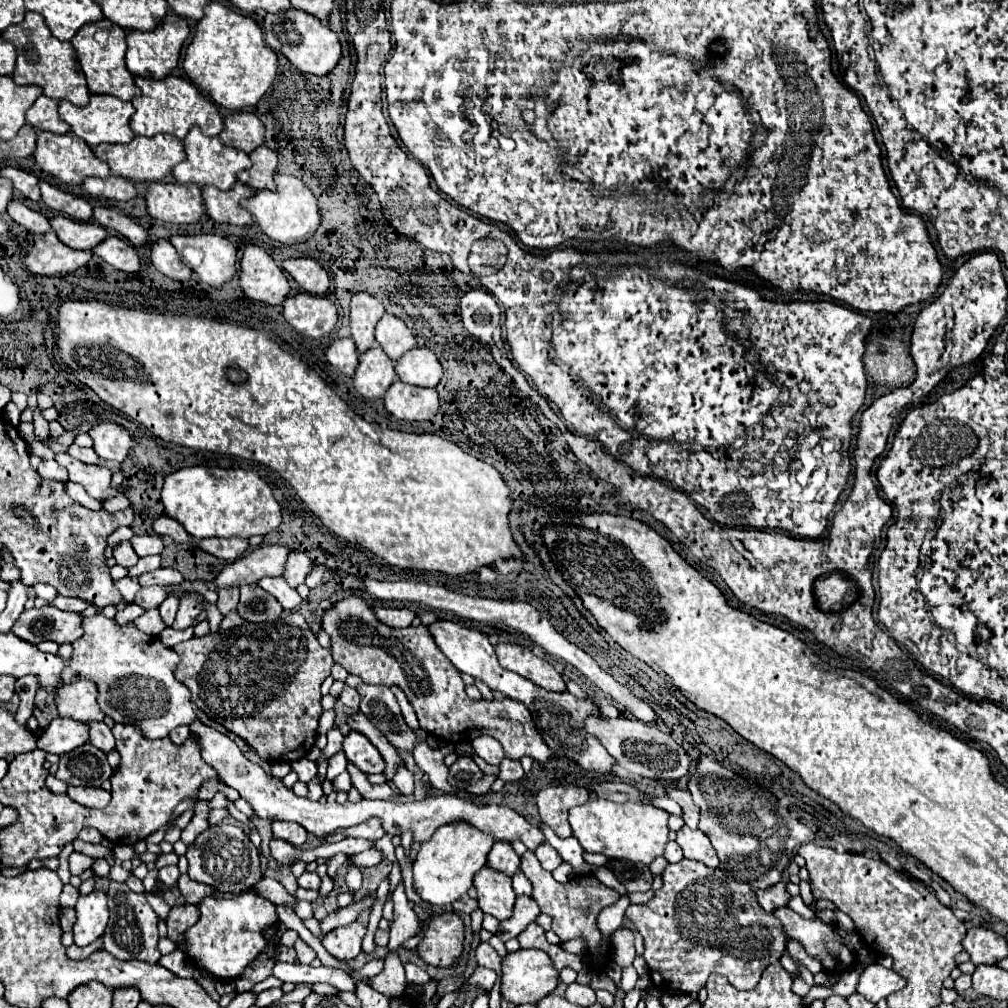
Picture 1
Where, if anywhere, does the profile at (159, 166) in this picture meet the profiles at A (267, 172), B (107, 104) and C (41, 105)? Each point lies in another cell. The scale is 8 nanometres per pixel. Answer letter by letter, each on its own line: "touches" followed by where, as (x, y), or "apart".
A: apart
B: touches (113, 143)
C: apart

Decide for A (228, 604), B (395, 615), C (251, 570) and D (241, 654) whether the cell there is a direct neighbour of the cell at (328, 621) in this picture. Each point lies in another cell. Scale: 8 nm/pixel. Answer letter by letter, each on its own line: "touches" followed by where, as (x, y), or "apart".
A: apart
B: touches (387, 624)
C: apart
D: touches (331, 655)

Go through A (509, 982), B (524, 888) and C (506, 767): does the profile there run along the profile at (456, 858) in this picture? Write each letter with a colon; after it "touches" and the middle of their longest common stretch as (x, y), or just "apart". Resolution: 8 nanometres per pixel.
A: apart
B: apart
C: apart

